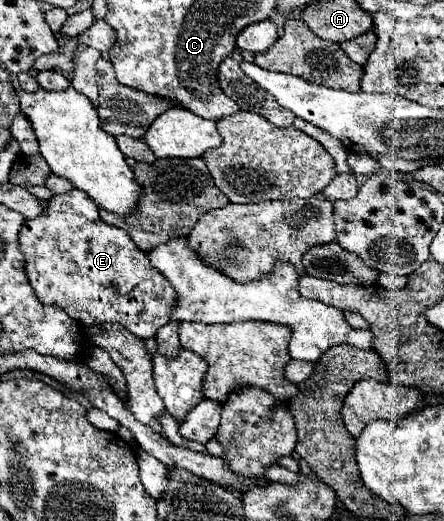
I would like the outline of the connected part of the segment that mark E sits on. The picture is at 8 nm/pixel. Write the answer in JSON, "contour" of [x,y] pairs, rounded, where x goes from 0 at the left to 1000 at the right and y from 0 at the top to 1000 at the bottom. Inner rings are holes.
{"contour":[[[173,361],[137,376],[119,376],[92,415],[56,422],[43,445],[43,476],[56,491],[56,522],[65,526],[61,534],[83,572],[97,583],[133,587],[187,626],[209,626],[223,618],[268,618],[309,649],[327,653],[336,645],[349,645],[354,633],[376,622],[376,614],[367,610],[390,599],[390,576],[399,576],[399,564],[390,560],[372,530],[363,530],[363,522],[340,511],[331,488],[300,468],[286,445],[236,430],[223,418],[209,384],[200,384],[200,376],[191,376],[191,369]]]}

